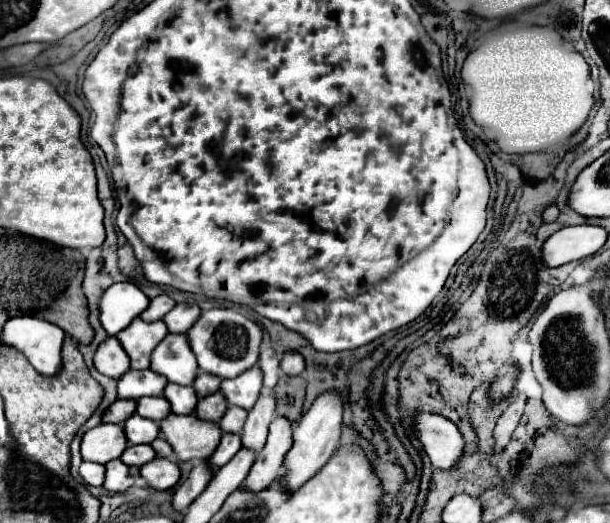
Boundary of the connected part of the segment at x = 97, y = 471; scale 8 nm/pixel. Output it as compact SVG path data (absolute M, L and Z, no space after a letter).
M83 461L81 467L79 467L79 473L81 473L81 477L87 485L95 485L95 487L103 485L103 477L105 477L105 467L103 465Z

